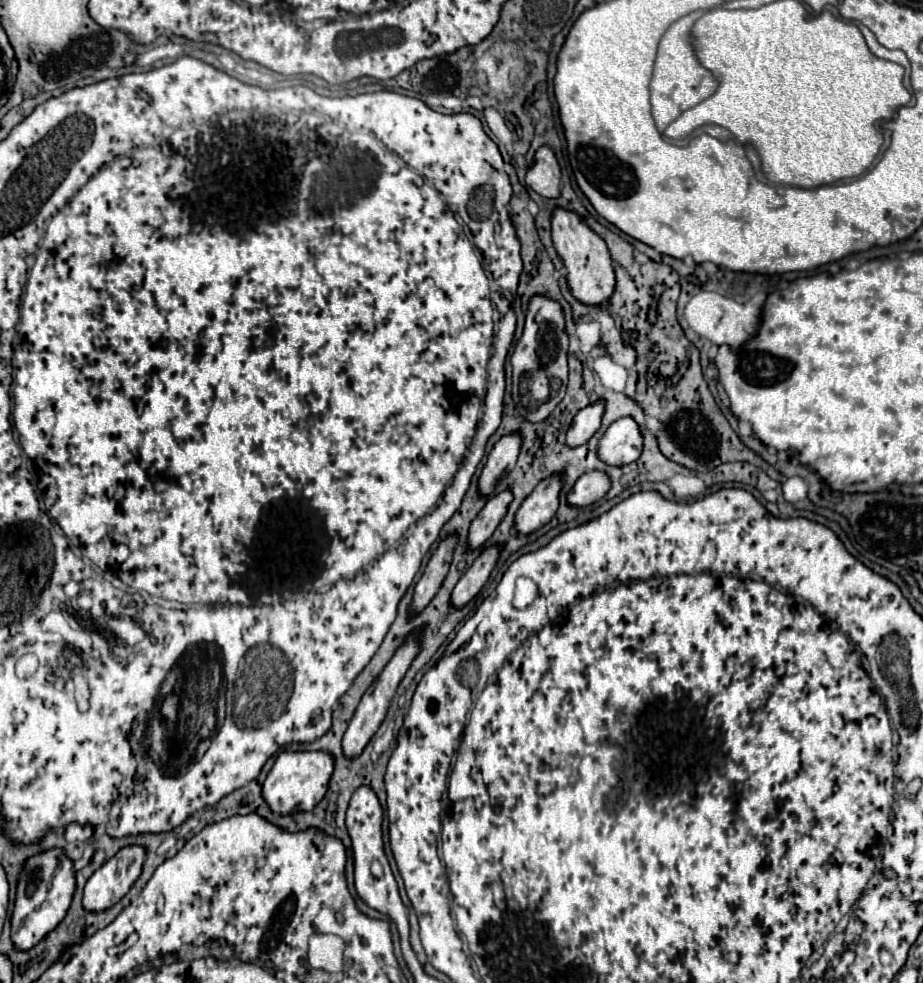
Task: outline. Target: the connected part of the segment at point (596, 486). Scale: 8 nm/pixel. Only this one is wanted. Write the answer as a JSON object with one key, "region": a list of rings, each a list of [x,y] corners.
{"region":[[[592,470],[586,472],[578,478],[578,482],[574,484],[574,488],[568,494],[568,500],[572,506],[586,506],[586,504],[594,504],[596,500],[604,498],[606,492],[610,490],[610,476],[606,472],[600,470]]]}

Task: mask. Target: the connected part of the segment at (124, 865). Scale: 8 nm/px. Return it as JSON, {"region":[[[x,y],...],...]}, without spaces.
{"region":[[[124,846],[116,856],[106,860],[86,882],[84,904],[90,910],[114,906],[138,880],[146,860],[144,846]]]}

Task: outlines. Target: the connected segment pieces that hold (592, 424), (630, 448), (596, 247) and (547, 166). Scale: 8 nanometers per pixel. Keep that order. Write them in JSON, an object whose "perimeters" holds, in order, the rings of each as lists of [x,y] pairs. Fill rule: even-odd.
{"perimeters":[[[[602,398],[588,404],[586,408],[582,408],[572,420],[570,432],[566,434],[566,444],[578,446],[578,444],[584,444],[586,440],[590,440],[592,434],[600,428],[604,410],[606,410],[606,402]]],[[[620,418],[608,426],[600,440],[598,454],[606,464],[618,466],[618,464],[630,464],[640,458],[644,448],[644,438],[640,432],[640,426],[634,422],[634,418]]],[[[560,206],[552,214],[552,240],[568,270],[568,284],[572,286],[572,294],[582,304],[604,304],[610,298],[610,292],[614,292],[614,268],[606,242],[582,220],[582,216]],[[606,280],[610,280],[610,288],[602,288]]],[[[540,146],[534,154],[534,164],[526,172],[526,184],[544,198],[558,198],[560,196],[560,166],[550,146]]]]}

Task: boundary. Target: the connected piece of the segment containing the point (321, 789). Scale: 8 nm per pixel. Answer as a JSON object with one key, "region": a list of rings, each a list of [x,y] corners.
{"region":[[[322,750],[280,752],[270,774],[266,776],[262,794],[264,794],[266,802],[270,804],[272,812],[276,812],[276,814],[292,814],[298,810],[310,810],[326,794],[332,772],[334,772],[334,756],[330,756],[330,752],[322,752]]]}

